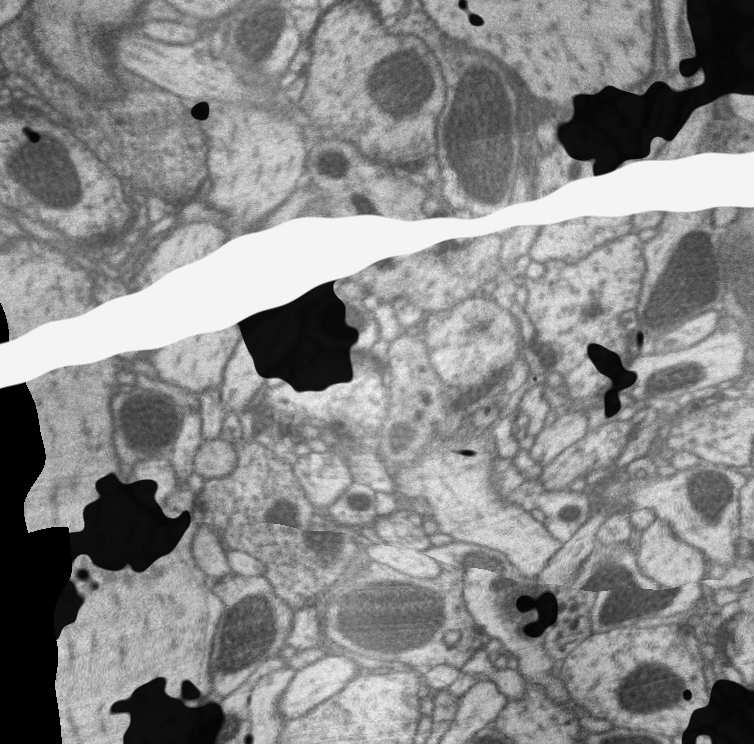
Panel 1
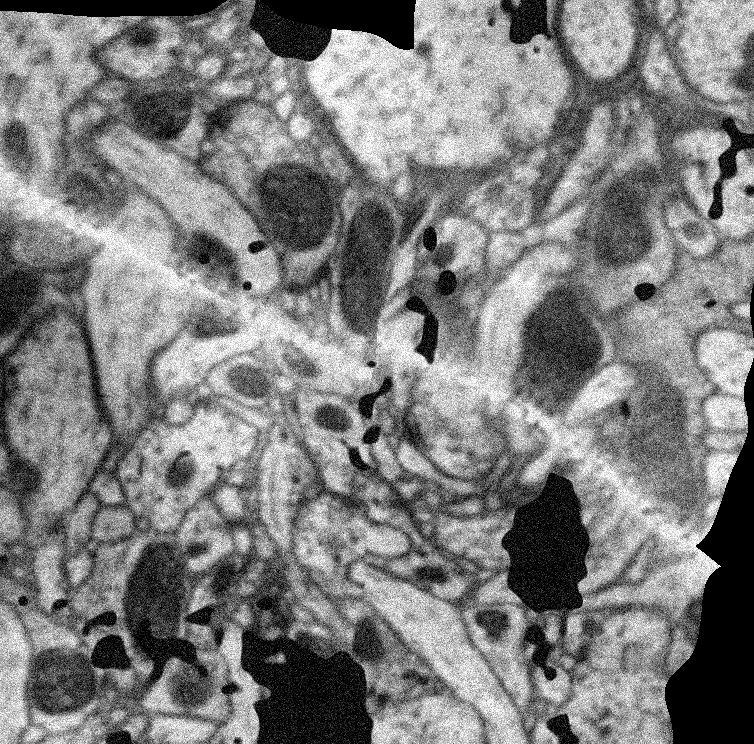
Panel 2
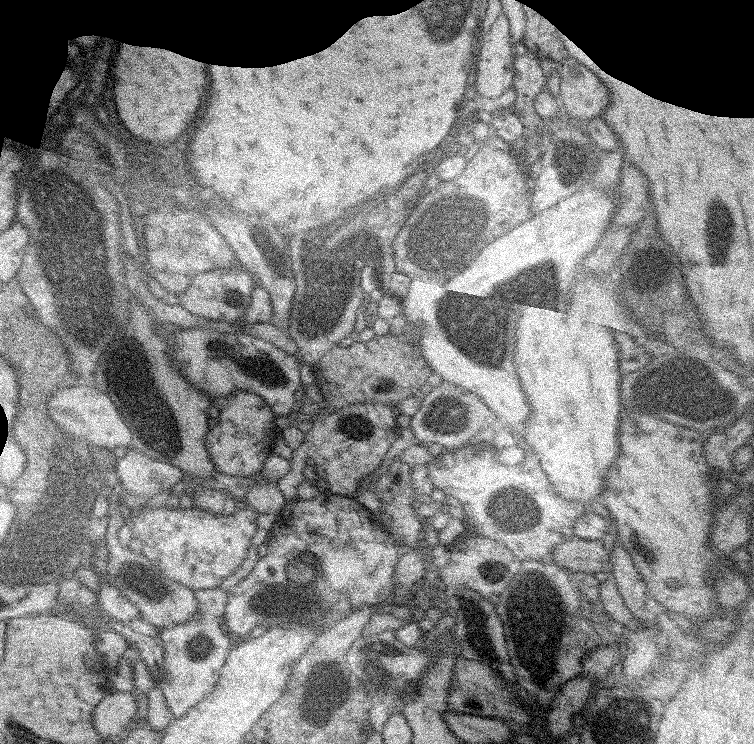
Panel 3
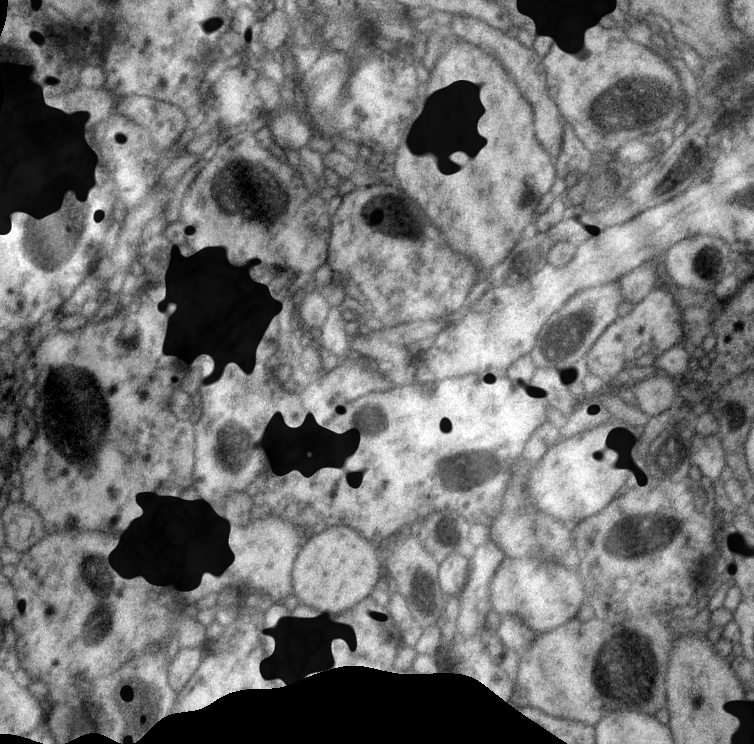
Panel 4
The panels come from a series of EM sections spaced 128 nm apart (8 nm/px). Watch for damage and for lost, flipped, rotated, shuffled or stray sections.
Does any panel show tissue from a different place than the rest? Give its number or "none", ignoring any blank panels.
4

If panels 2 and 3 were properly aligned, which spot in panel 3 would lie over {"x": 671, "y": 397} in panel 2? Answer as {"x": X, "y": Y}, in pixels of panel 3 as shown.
{"x": 55, "y": 441}

